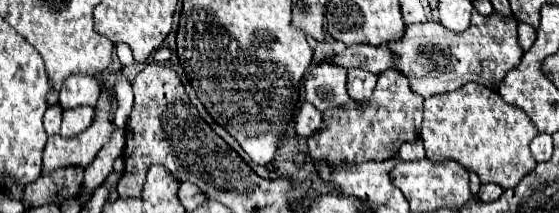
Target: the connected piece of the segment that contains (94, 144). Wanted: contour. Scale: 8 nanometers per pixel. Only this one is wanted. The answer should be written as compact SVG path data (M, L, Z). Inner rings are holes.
M102 89L100 101L96 105L96 121L76 135L76 139L62 139L60 135L48 137L44 149L44 167L42 175L50 173L58 167L86 167L94 161L96 153L110 139L114 131L114 123L110 121L110 93Z

